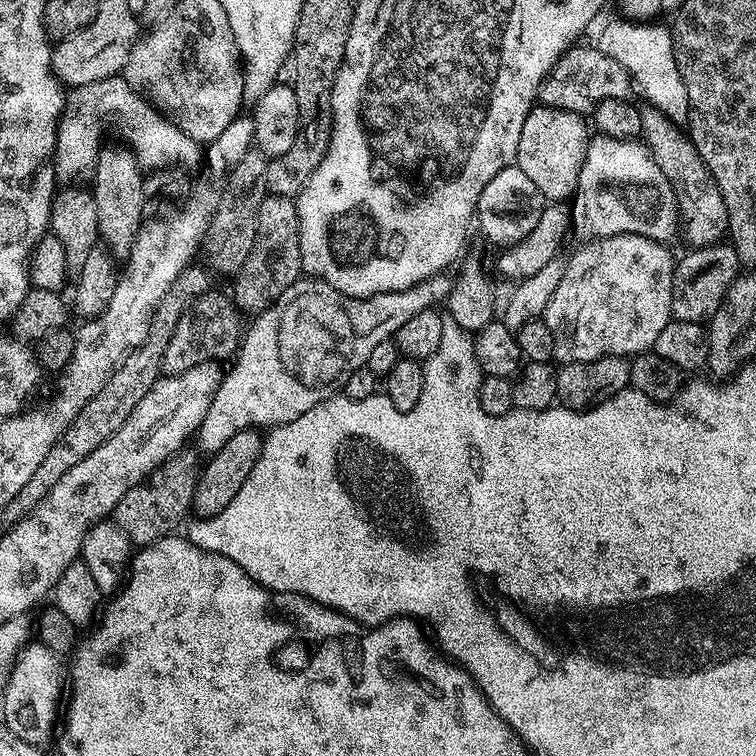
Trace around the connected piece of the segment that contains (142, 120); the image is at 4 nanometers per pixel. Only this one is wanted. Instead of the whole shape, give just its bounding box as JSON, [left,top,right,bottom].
[54,74,198,176]

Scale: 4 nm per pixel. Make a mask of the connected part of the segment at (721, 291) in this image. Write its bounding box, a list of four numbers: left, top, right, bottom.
[672,243,742,325]

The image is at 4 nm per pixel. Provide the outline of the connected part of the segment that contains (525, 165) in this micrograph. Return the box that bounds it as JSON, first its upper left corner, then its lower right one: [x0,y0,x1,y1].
[514,106,590,202]

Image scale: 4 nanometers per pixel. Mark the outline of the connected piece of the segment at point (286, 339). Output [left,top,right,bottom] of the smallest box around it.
[198,274,454,454]

